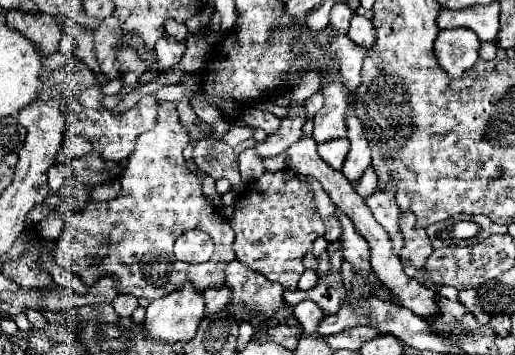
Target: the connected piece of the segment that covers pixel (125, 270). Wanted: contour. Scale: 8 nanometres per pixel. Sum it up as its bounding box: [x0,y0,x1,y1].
[55,103,235,301]

